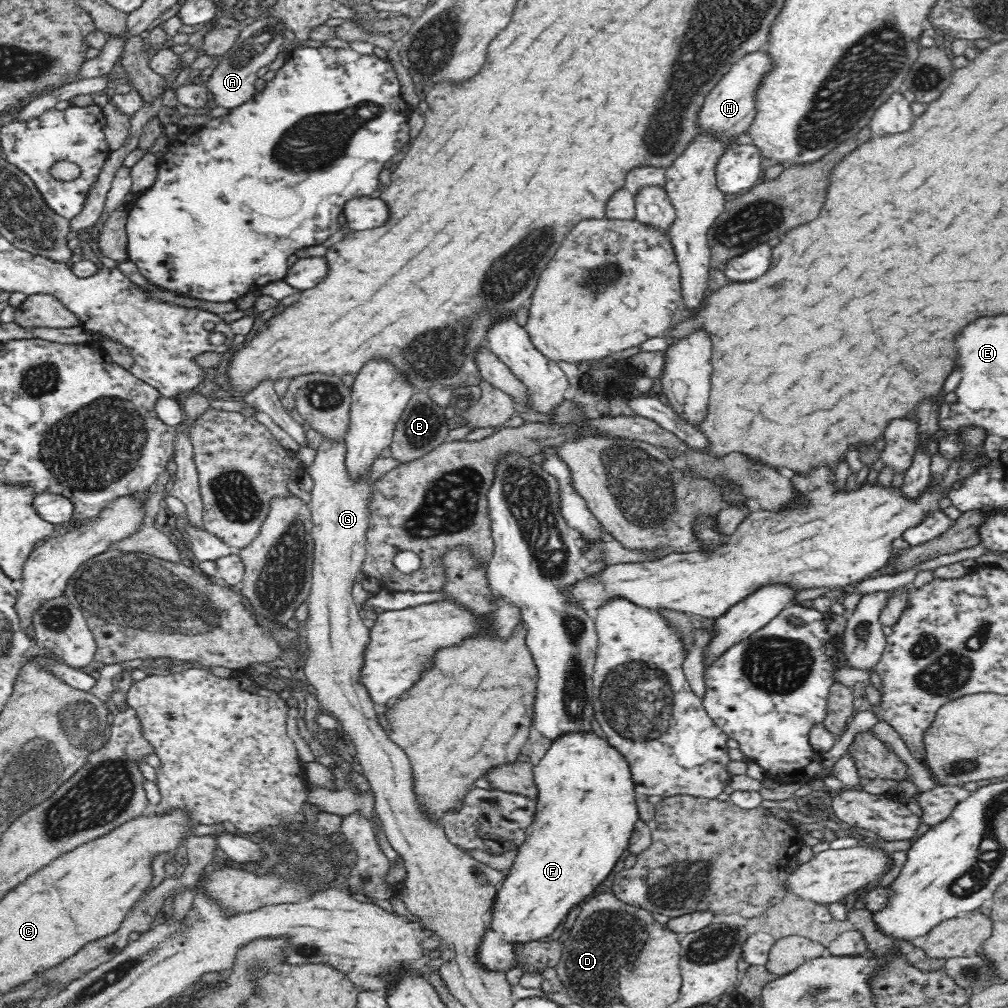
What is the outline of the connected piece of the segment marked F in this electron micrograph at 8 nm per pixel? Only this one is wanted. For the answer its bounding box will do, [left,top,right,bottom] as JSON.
[478,732,639,972]

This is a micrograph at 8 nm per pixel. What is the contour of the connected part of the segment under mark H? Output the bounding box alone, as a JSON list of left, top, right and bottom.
[698,47,774,139]

